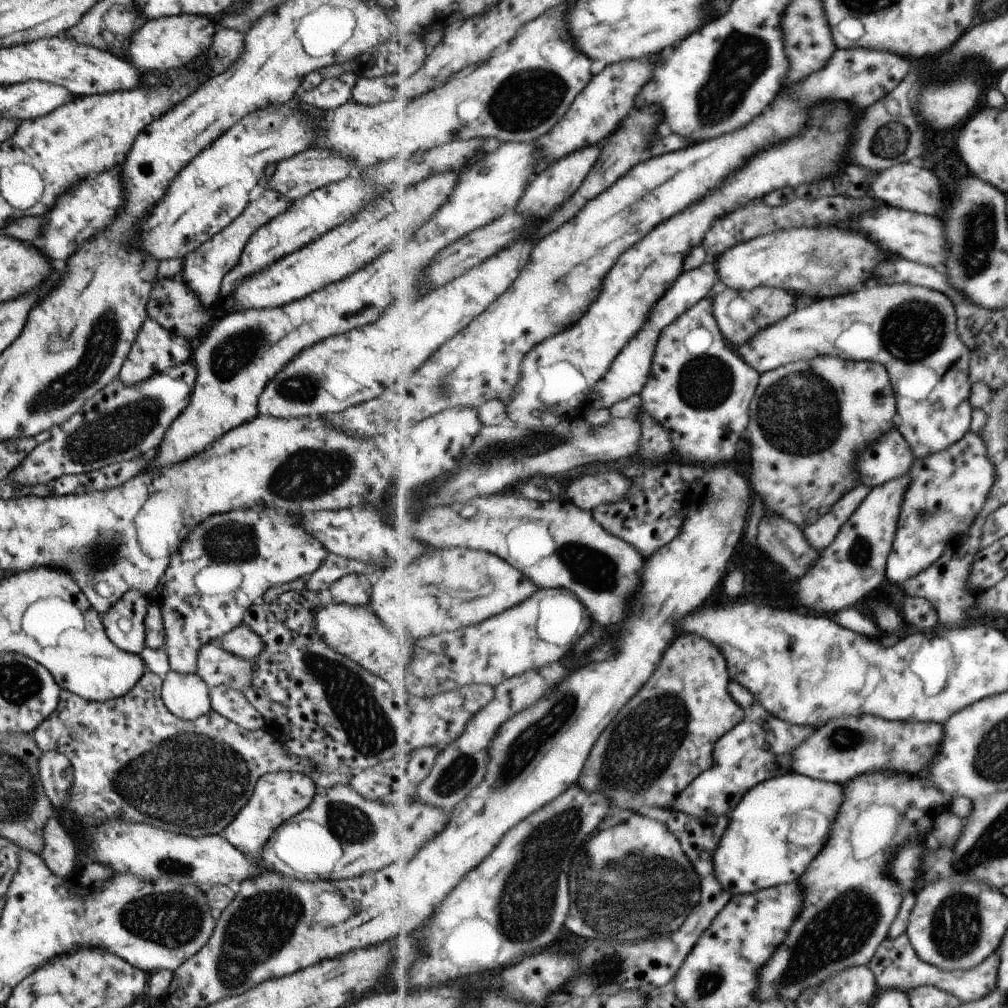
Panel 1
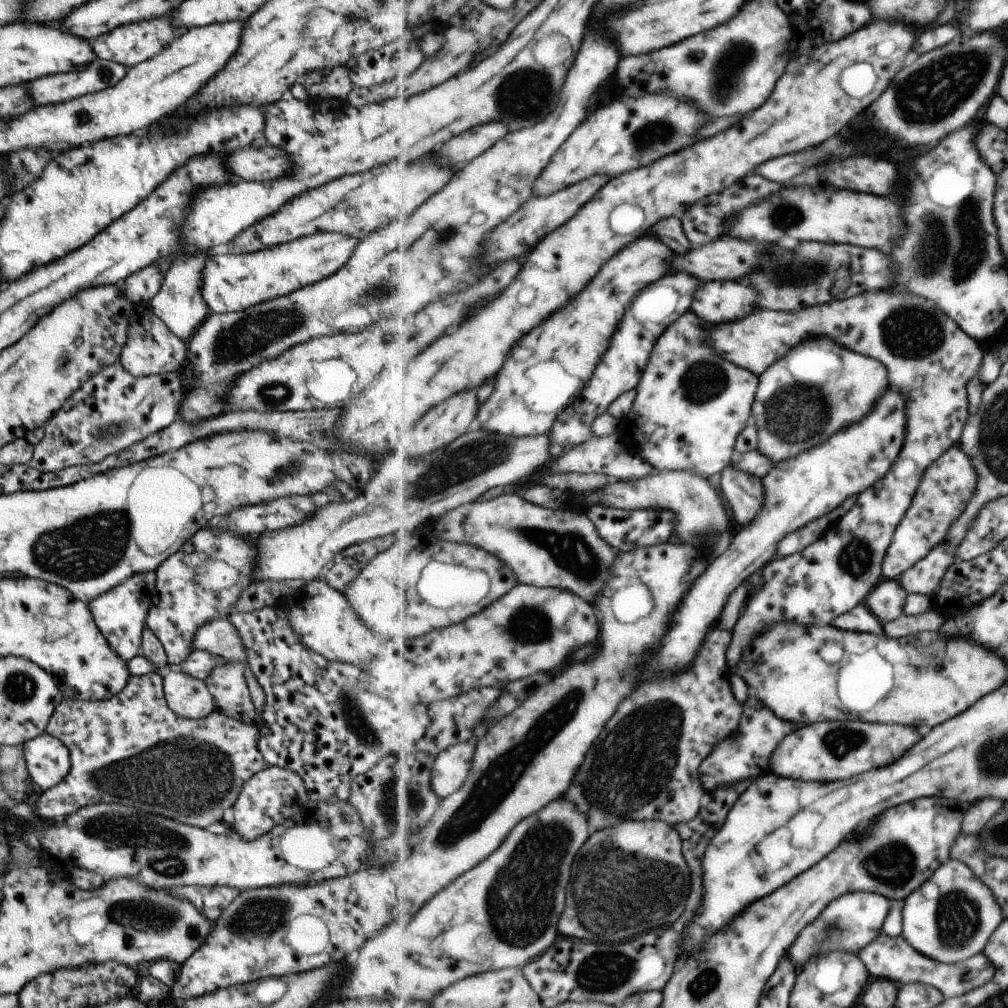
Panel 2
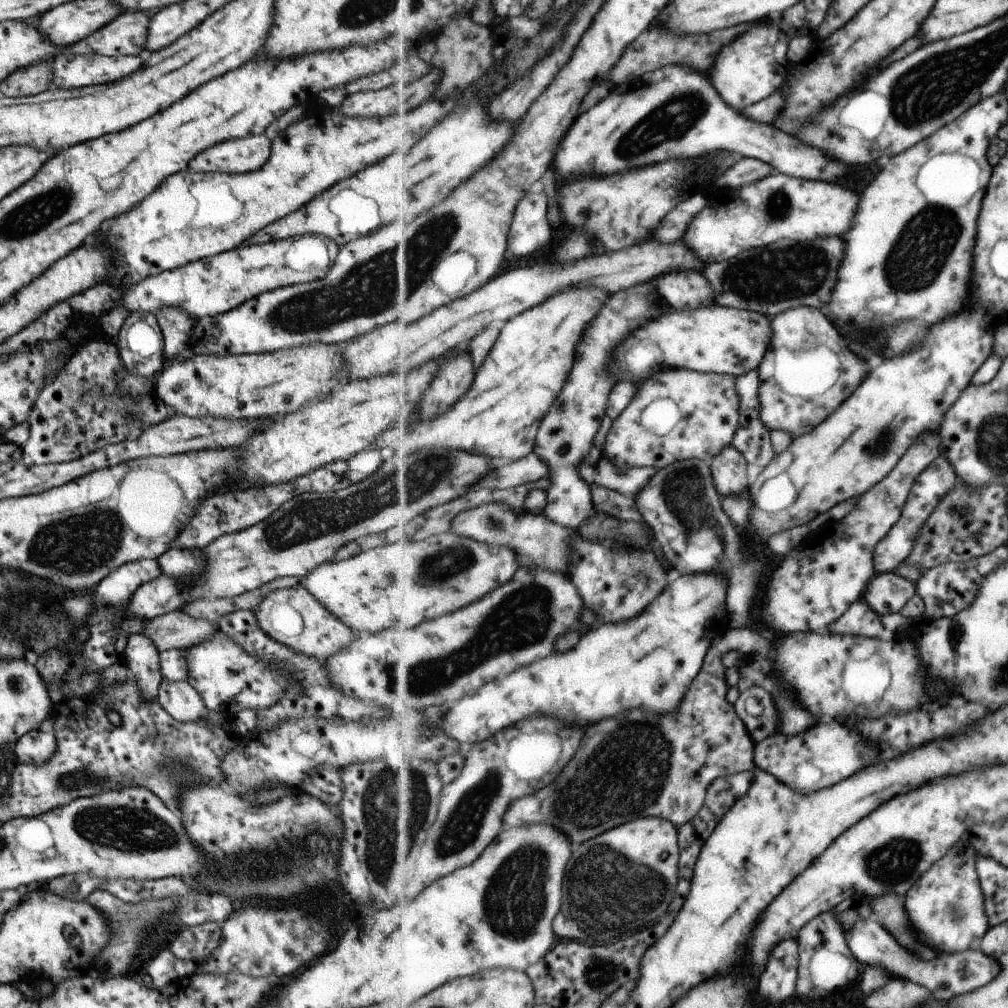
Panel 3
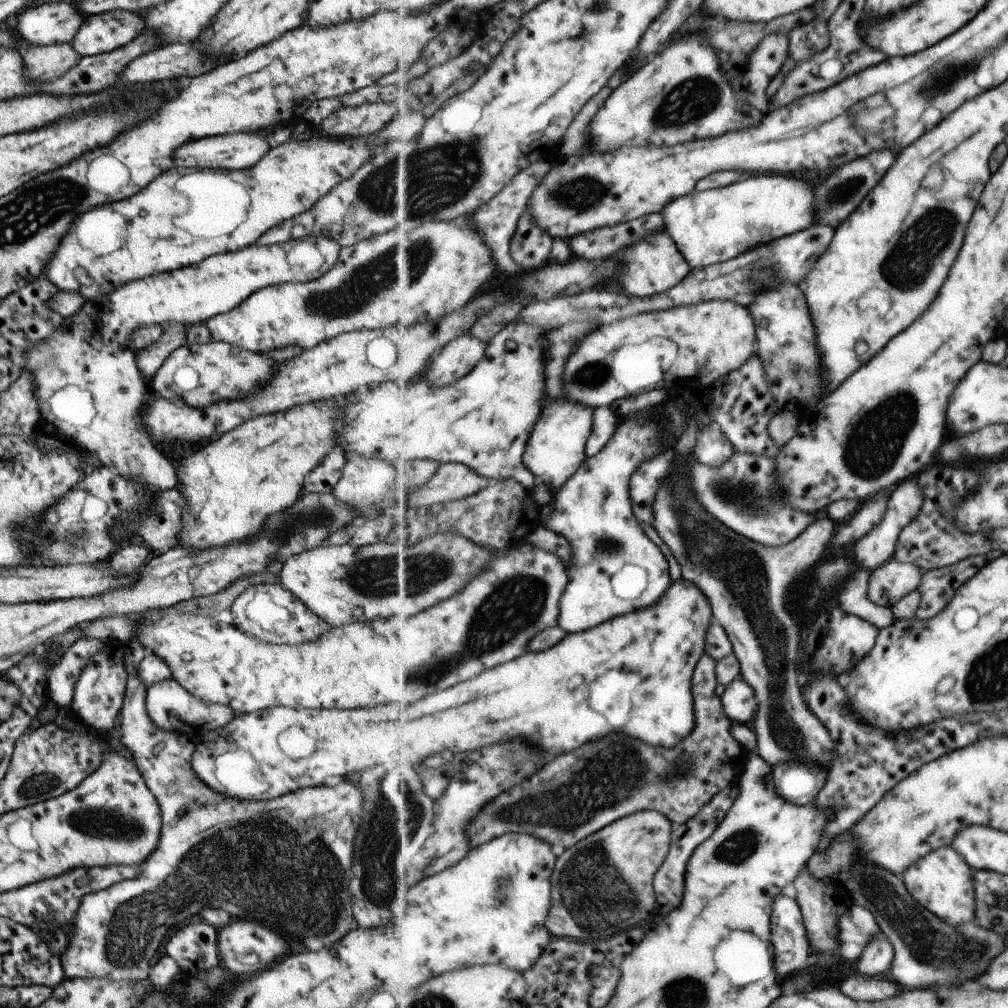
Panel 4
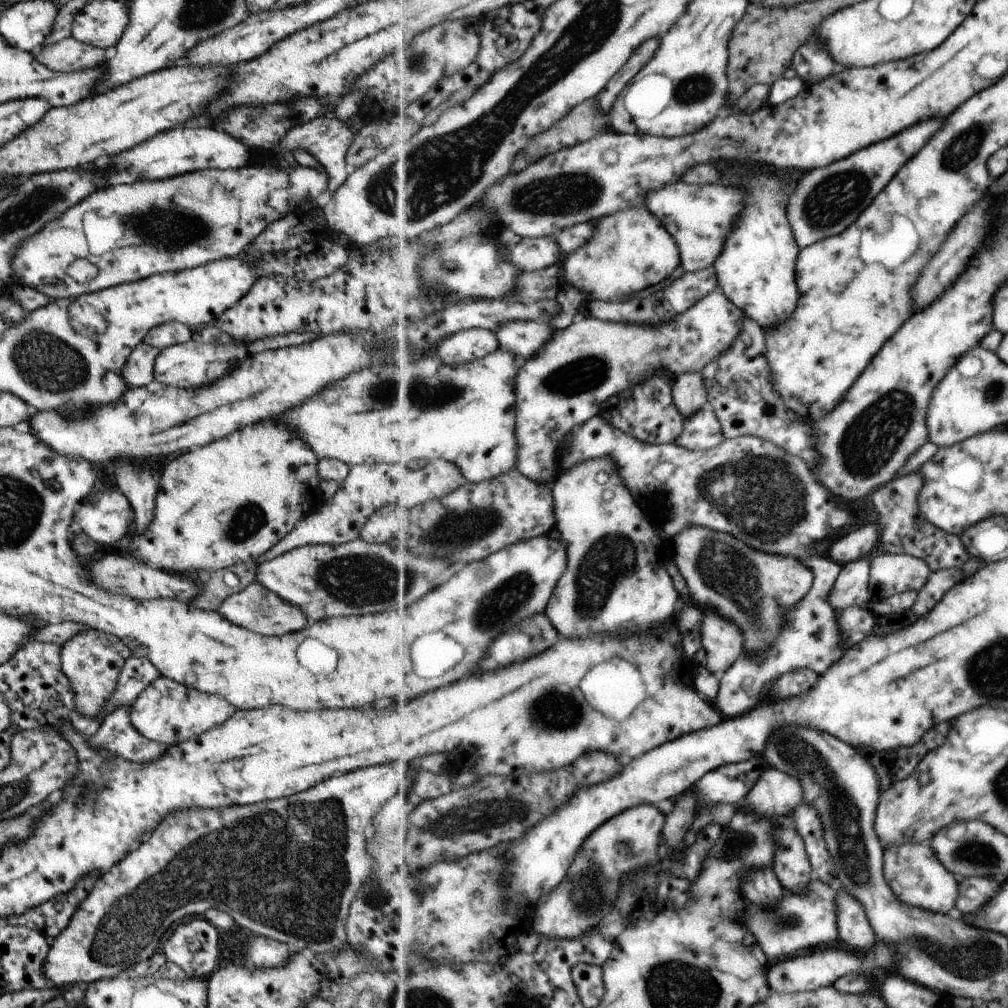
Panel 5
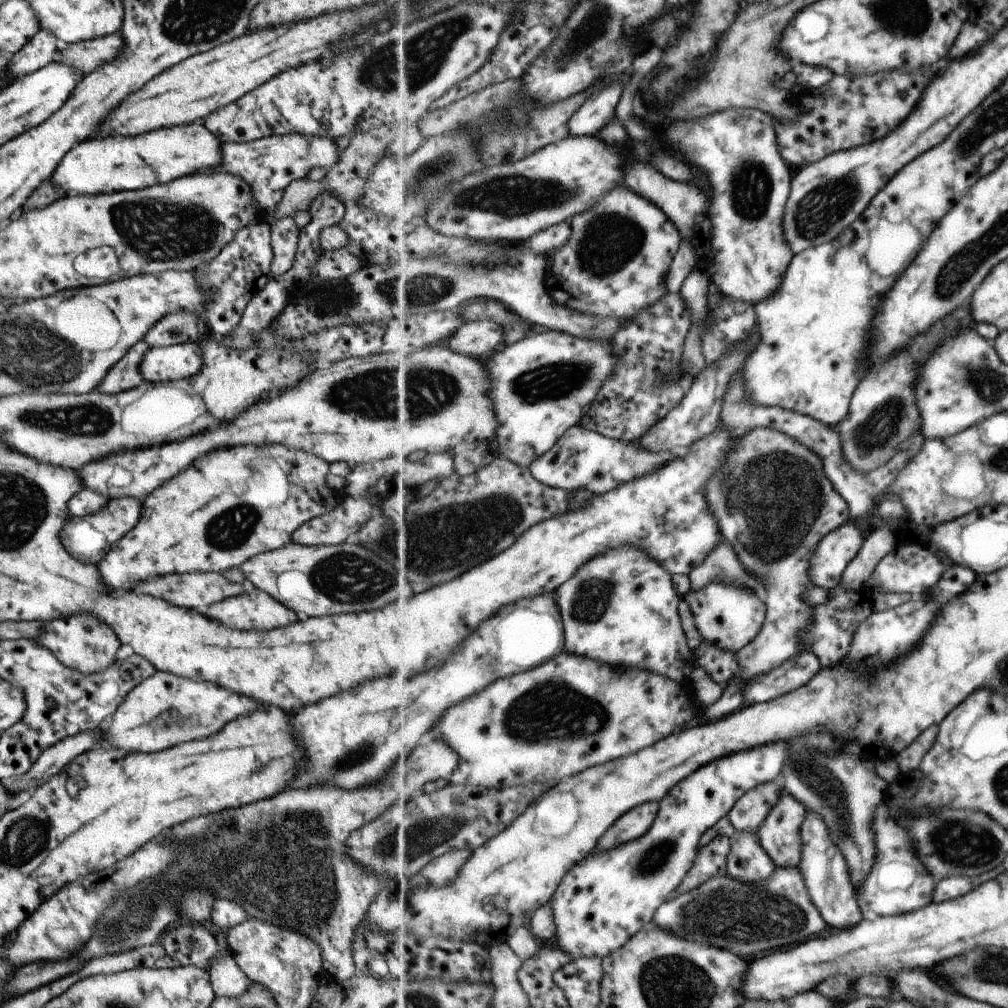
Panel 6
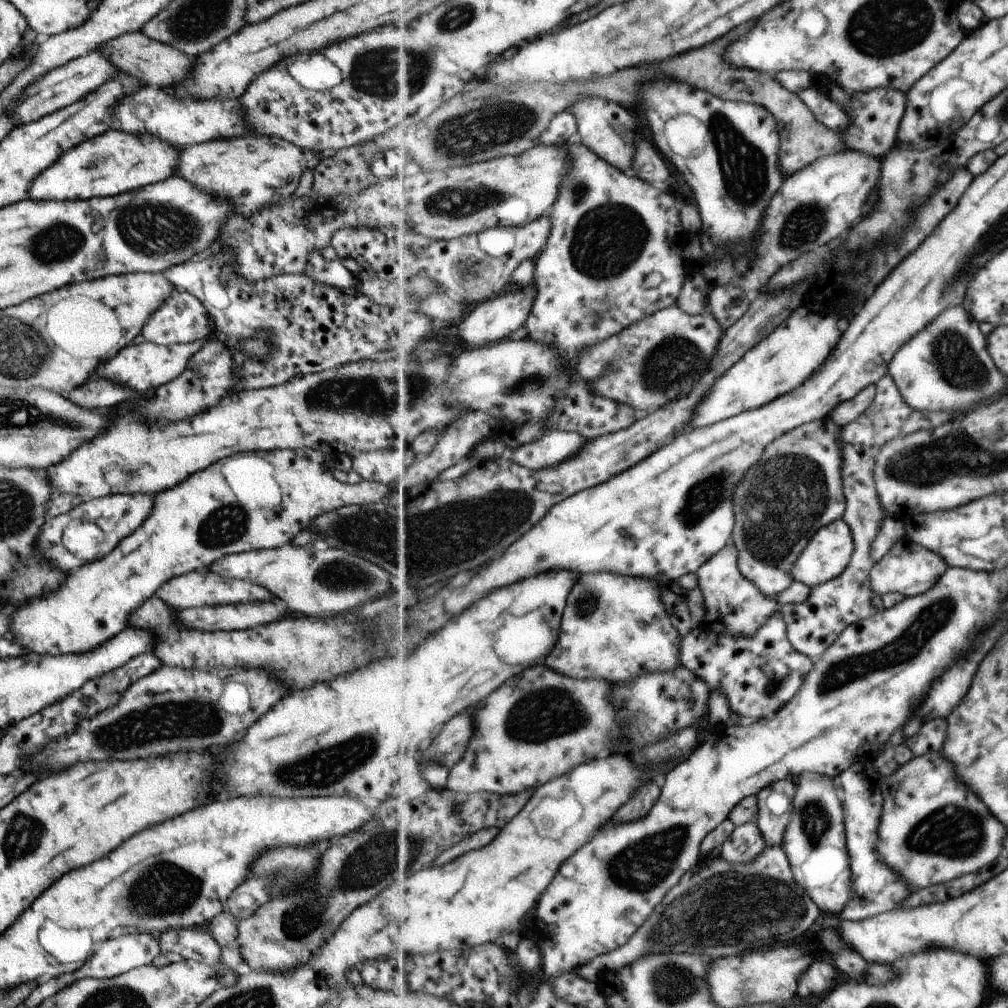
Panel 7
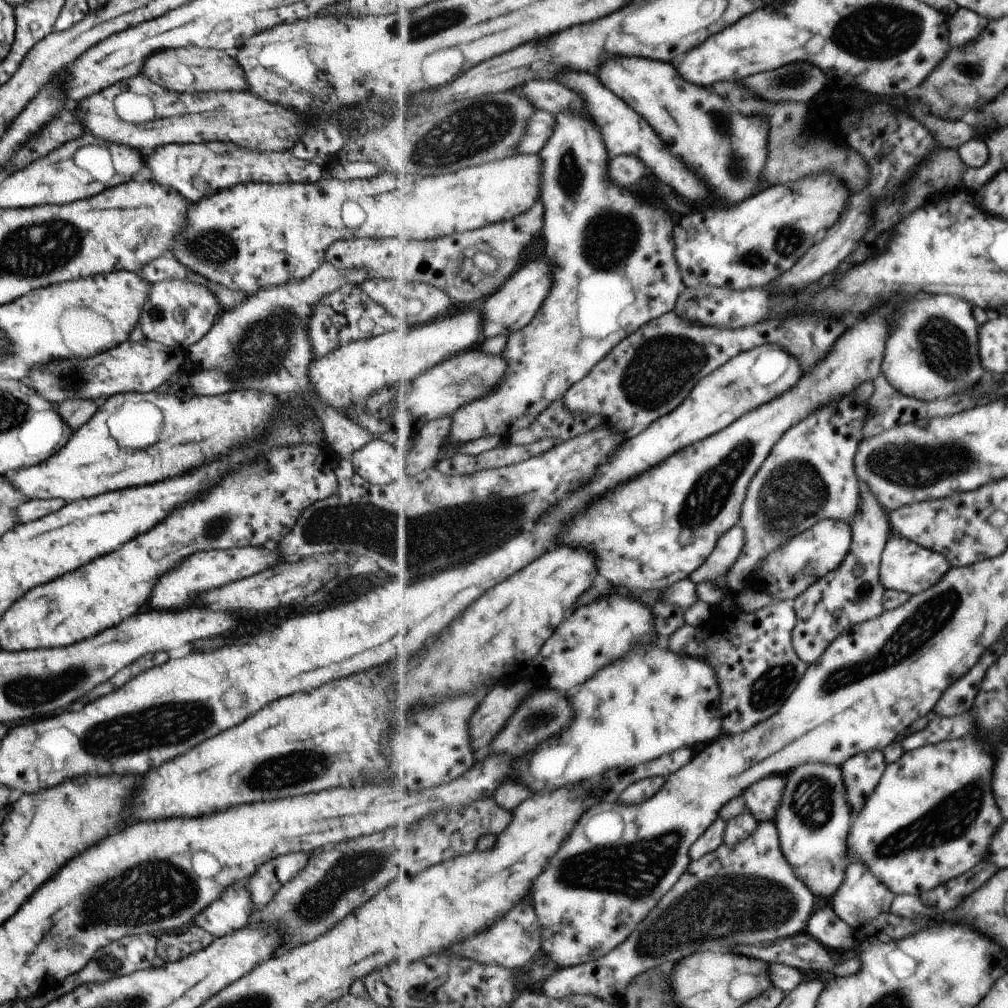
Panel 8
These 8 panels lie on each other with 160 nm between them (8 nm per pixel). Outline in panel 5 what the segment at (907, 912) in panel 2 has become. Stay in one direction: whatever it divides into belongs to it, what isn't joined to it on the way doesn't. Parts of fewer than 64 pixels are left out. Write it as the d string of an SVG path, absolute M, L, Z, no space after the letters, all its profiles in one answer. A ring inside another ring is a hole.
M895 844L891 848L884 849L883 874L887 880L889 890L895 892L895 898L899 902L917 906L927 912L941 913L951 912L955 908L955 902L959 898L959 882L955 876L937 858L930 844Z

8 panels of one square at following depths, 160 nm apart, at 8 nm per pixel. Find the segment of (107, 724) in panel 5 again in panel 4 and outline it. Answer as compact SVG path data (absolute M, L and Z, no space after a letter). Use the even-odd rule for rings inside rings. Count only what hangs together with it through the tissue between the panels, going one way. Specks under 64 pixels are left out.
M131 639L124 644L122 655L128 678L124 686L124 697L118 718L120 724L118 731L120 732L120 741L123 748L125 748L125 752L131 751L131 762L136 766L150 793L158 802L162 818L158 847L147 857L147 860L142 865L137 865L140 868L140 872L135 879L122 880L120 883L112 884L106 889L81 897L78 909L71 922L72 932L69 933L70 938L68 939L66 949L58 958L64 972L64 978L108 978L109 980L116 981L140 981L146 983L149 964L153 964L153 960L157 960L157 952L161 952L161 944L165 944L165 936L169 936L169 928L181 929L181 922L189 920L189 918L195 919L202 908L223 908L225 912L230 914L231 918L248 921L257 920L258 923L266 924L267 927L275 928L279 932L291 934L291 936L295 936L295 938L299 938L303 942L303 946L305 946L303 950L316 951L321 950L321 948L333 946L333 944L343 938L343 935L349 929L355 926L354 918L352 917L352 898L348 891L348 882L353 876L350 867L352 861L352 844L357 826L359 826L362 811L360 790L352 782L341 780L335 786L326 787L321 784L314 787L303 787L302 789L285 793L274 799L265 799L263 802L239 802L239 804L245 804L243 810L239 810L237 808L237 799L233 800L231 797L226 797L211 790L198 779L195 771L190 766L190 759L192 758L195 746L191 741L173 731L154 727L154 724L150 722L145 708L146 686L137 674L138 664L143 660L143 648L138 643L138 640Z

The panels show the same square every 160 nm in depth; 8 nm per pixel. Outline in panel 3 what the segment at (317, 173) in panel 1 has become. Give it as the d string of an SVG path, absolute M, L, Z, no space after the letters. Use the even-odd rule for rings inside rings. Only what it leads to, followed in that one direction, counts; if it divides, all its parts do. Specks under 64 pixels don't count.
M245 136L203 150L189 162L189 168L193 172L251 172L265 164L269 152L269 140L265 136Z

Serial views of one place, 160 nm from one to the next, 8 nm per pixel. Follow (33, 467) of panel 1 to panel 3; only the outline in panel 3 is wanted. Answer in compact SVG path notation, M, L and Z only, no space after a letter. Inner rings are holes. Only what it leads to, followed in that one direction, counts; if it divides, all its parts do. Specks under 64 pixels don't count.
M108 339L90 340L81 343L74 349L73 356L67 361L61 372L53 378L53 382L47 383L39 393L33 408L28 416L29 438L21 447L21 462L33 467L47 463L66 463L81 458L90 452L105 448L115 443L120 443L127 438L133 438L135 434L148 426L159 424L172 412L168 406L153 392L145 393L138 404L131 397L120 399L117 394L118 381L122 378L122 362L115 344Z

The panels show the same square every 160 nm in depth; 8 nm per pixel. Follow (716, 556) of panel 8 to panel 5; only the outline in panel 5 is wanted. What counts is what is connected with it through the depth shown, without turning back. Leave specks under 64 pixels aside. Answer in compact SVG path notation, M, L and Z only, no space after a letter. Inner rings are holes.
M690 595L683 596L681 601L699 609L703 614L699 634L706 652L706 666L715 674L724 674L745 653L746 639L743 628L733 620L723 618L715 608L703 606Z

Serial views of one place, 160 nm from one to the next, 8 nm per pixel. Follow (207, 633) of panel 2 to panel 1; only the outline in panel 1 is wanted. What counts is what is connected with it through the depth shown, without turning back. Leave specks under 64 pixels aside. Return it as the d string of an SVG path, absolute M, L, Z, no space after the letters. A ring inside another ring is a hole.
M247 625L236 626L218 640L220 647L242 659L253 660L263 648L263 641Z

